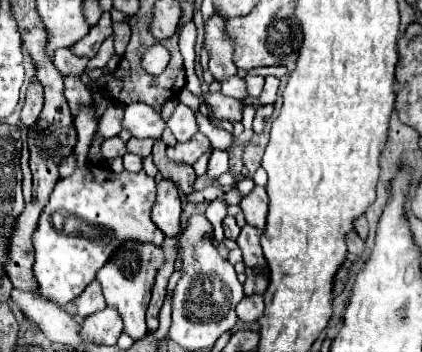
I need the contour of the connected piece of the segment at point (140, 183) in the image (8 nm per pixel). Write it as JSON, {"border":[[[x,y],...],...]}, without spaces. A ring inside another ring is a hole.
{"border":[[[81,105],[75,117],[75,129],[79,135],[75,157],[79,169],[57,183],[49,197],[49,207],[41,213],[37,229],[33,231],[35,263],[33,275],[37,279],[37,295],[55,303],[57,307],[67,307],[77,299],[87,285],[93,283],[95,273],[105,265],[109,255],[121,245],[121,241],[137,239],[161,245],[165,235],[155,227],[149,213],[155,203],[155,179],[141,173],[113,173],[107,167],[91,165],[87,161],[89,143],[97,131],[99,117],[95,105]],[[51,211],[63,211],[63,225],[55,227]]]}

